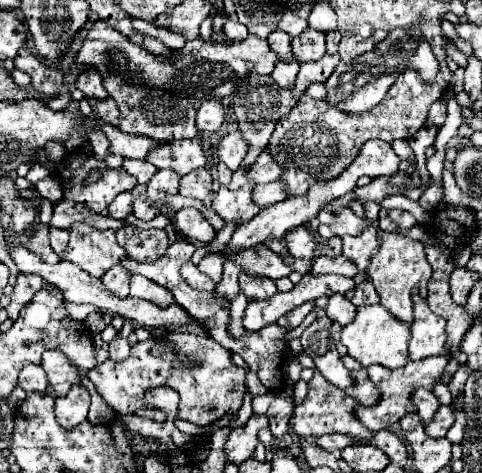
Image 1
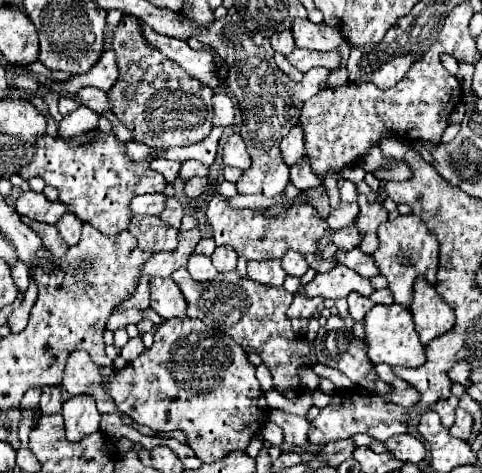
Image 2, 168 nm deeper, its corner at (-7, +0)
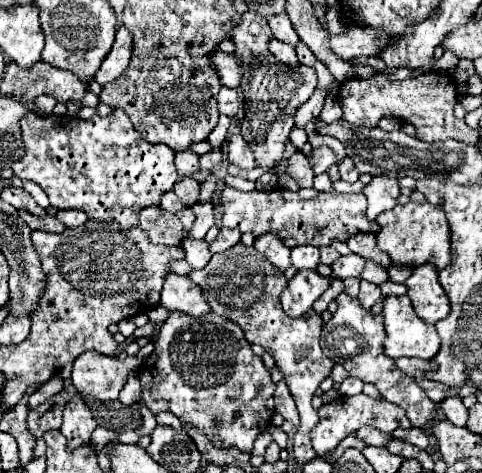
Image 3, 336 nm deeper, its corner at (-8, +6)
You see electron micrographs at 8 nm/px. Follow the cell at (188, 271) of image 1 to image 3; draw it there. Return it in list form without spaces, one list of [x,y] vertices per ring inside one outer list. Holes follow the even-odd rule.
[[[186,236],[182,240],[182,250],[186,252],[186,260],[194,270],[204,268],[208,264],[210,256],[212,256],[206,240],[196,240],[196,238],[190,238],[190,236]]]

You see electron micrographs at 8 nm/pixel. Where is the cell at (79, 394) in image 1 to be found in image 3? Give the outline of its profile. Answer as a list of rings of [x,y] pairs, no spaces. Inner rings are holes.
[[[74,396],[66,408],[64,408],[64,422],[60,432],[68,440],[68,452],[72,452],[78,446],[84,446],[90,442],[90,434],[98,422],[92,418],[88,406],[82,402],[80,396]]]

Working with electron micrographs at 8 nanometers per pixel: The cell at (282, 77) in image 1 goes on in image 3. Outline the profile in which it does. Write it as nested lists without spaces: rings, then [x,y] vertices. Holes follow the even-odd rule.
[[[272,38],[268,42],[268,50],[282,62],[282,64],[288,64],[288,66],[298,66],[298,58],[296,58],[296,52],[294,52],[294,46],[288,46],[276,38]]]

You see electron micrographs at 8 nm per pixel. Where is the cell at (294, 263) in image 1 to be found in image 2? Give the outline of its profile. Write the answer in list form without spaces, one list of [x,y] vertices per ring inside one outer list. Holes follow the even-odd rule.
[[[311,254],[311,256],[305,256],[307,262],[309,262],[309,268],[313,268],[315,272],[327,272],[335,266],[333,260],[323,260],[319,254]]]

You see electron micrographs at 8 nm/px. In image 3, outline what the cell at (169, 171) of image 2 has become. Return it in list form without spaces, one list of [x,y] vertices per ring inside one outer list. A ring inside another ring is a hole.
[[[178,152],[176,154],[176,170],[180,176],[192,176],[198,170],[200,156],[194,152]]]

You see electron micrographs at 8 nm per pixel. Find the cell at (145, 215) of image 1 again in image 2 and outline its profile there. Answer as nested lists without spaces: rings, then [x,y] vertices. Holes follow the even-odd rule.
[[[167,196],[167,198],[165,198],[165,206],[163,206],[159,218],[165,220],[169,226],[179,228],[181,218],[183,218],[183,206],[181,206],[173,196]]]

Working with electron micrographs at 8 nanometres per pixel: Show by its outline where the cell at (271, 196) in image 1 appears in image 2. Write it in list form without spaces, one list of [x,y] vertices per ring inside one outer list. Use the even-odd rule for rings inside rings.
[[[303,158],[303,160],[299,160],[299,164],[295,164],[295,166],[291,168],[291,178],[289,178],[289,182],[291,182],[299,192],[305,192],[305,190],[311,190],[311,188],[319,186],[319,184],[321,184],[321,178],[313,174],[311,166],[307,164],[307,158]]]

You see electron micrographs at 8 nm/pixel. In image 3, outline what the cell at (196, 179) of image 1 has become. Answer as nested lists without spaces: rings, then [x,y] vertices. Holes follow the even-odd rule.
[[[184,176],[180,182],[176,182],[174,194],[176,194],[186,206],[194,206],[194,204],[198,202],[198,196],[200,196],[200,182],[196,182],[194,178]]]

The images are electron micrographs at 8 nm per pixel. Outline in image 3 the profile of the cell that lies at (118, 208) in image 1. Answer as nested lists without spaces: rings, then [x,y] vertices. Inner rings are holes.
[[[168,192],[168,194],[162,196],[162,208],[164,210],[170,210],[170,212],[178,212],[178,210],[182,210],[186,206],[178,200],[178,196],[174,192]]]

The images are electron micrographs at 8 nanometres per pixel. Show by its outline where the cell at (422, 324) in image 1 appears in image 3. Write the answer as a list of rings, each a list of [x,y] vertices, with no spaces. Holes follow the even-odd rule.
[[[420,264],[414,268],[412,276],[406,280],[408,296],[416,314],[428,322],[436,324],[450,312],[450,302],[444,288],[438,282],[438,270],[432,264]]]

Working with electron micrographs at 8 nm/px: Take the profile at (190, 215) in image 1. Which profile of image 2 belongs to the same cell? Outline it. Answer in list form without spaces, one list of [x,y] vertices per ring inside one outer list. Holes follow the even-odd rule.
[[[215,194],[205,208],[205,218],[217,246],[231,246],[237,252],[237,256],[245,260],[275,260],[289,250],[295,250],[305,256],[319,252],[327,244],[335,244],[339,250],[353,250],[359,244],[359,232],[355,226],[333,232],[329,224],[323,218],[319,218],[317,210],[309,204],[287,206],[285,212],[281,212],[279,216],[267,218],[263,216],[261,210],[253,210],[253,208],[233,210],[225,206],[223,196]]]

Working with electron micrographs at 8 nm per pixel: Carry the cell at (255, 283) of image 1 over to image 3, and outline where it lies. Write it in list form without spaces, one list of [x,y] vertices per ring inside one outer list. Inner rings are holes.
[[[276,232],[270,234],[260,234],[254,242],[254,248],[258,252],[262,252],[276,268],[280,268],[282,272],[290,266],[290,248],[284,246],[282,238],[276,236]]]

